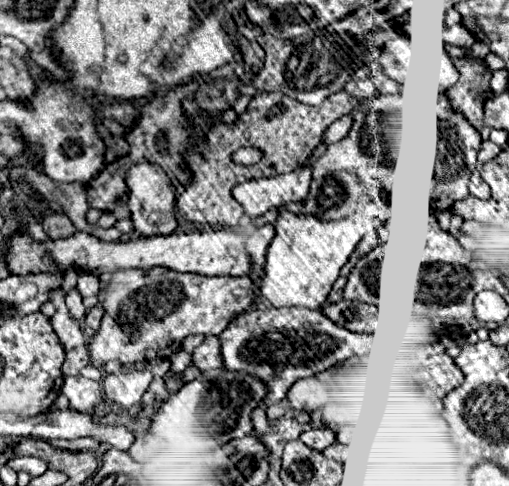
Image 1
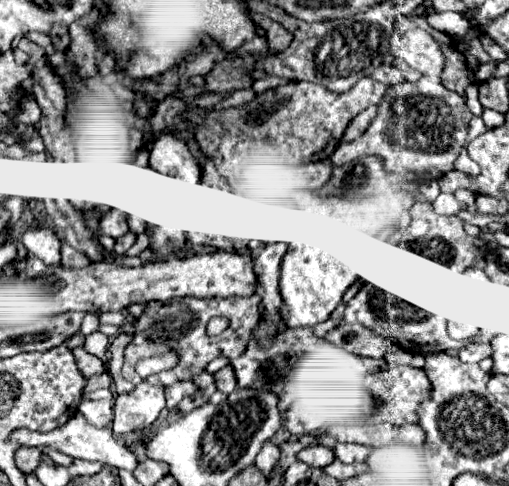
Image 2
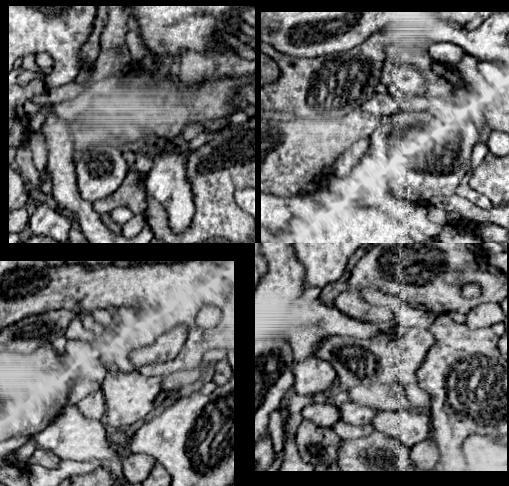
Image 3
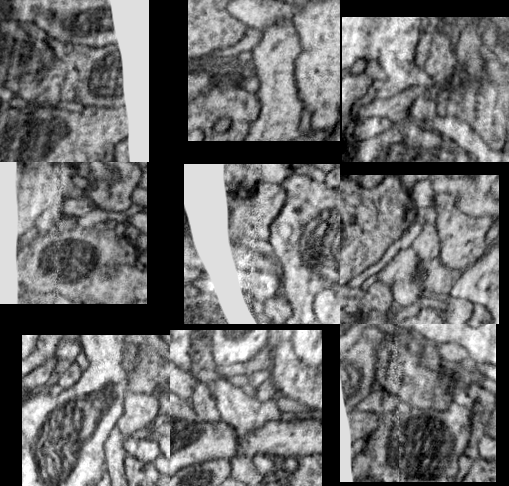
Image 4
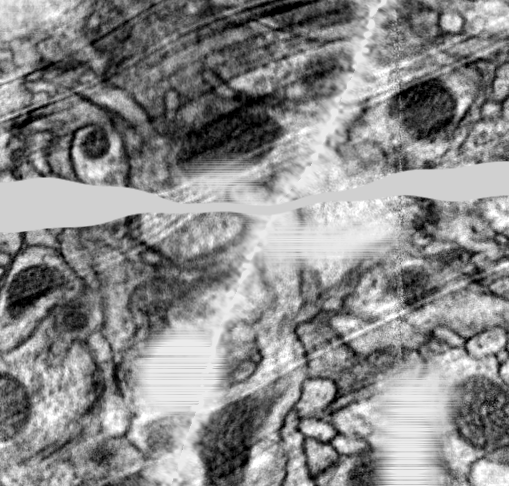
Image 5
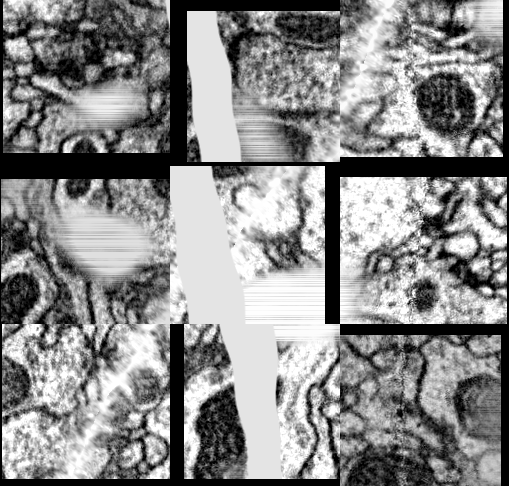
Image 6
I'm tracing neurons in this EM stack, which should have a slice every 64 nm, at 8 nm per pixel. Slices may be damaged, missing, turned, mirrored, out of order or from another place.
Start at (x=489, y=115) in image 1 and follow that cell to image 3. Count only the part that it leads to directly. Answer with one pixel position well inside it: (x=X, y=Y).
(x=501, y=115)

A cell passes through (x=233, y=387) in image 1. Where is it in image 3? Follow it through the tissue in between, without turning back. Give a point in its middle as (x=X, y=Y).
(x=206, y=440)

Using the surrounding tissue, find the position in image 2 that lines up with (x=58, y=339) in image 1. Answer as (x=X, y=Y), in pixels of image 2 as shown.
(x=75, y=365)

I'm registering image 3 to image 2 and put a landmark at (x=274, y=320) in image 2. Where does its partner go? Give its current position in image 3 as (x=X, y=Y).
(x=283, y=281)

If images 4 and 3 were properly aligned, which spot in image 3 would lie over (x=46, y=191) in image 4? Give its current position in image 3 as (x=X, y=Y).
(x=393, y=224)

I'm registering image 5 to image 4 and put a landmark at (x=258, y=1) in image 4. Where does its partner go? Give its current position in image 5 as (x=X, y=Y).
(x=257, y=187)

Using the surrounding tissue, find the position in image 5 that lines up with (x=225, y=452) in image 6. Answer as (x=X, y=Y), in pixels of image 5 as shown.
(x=231, y=472)

